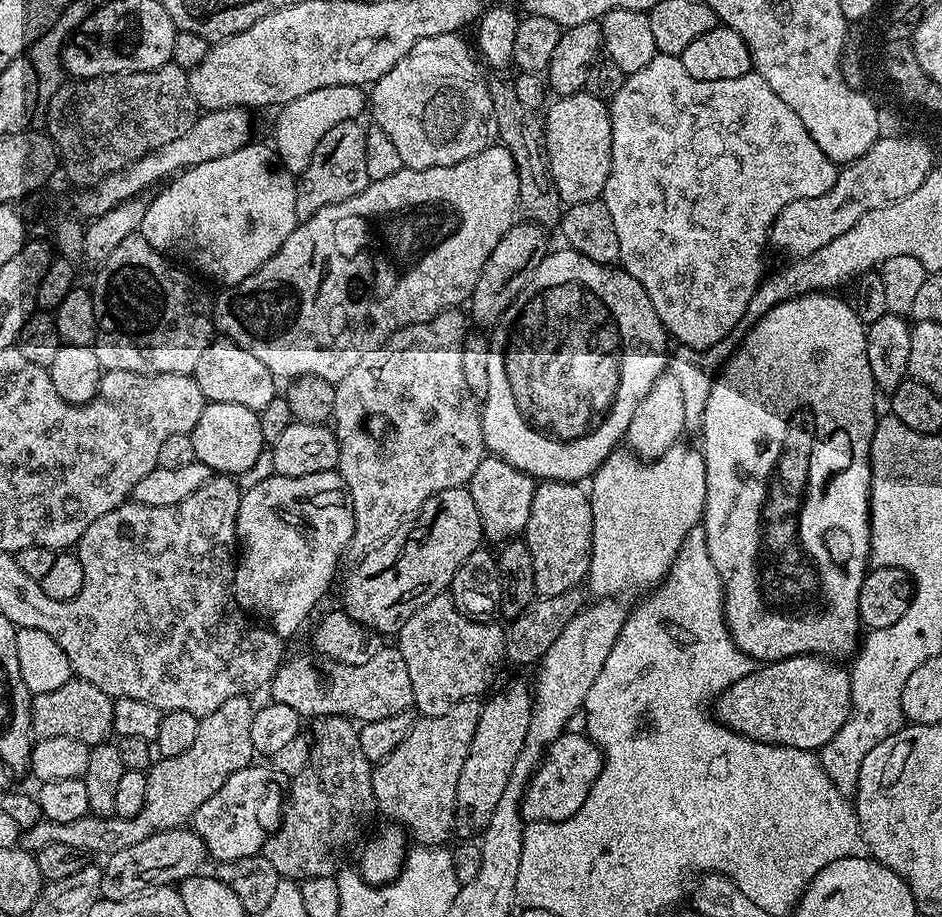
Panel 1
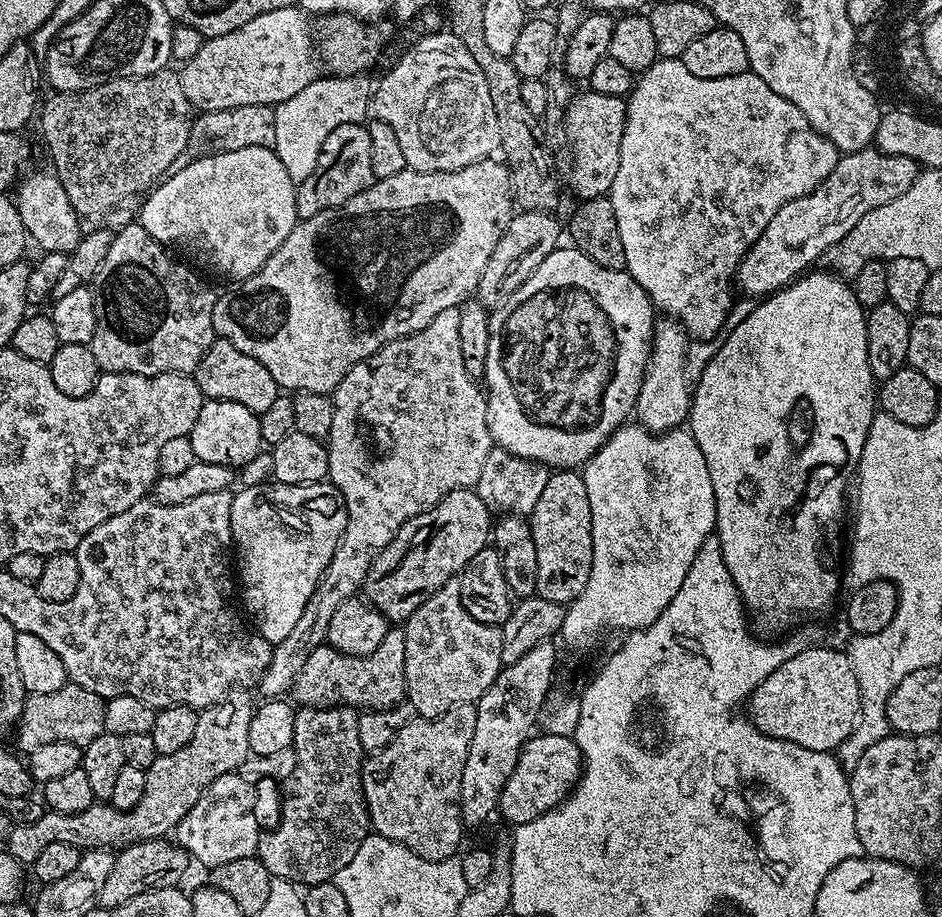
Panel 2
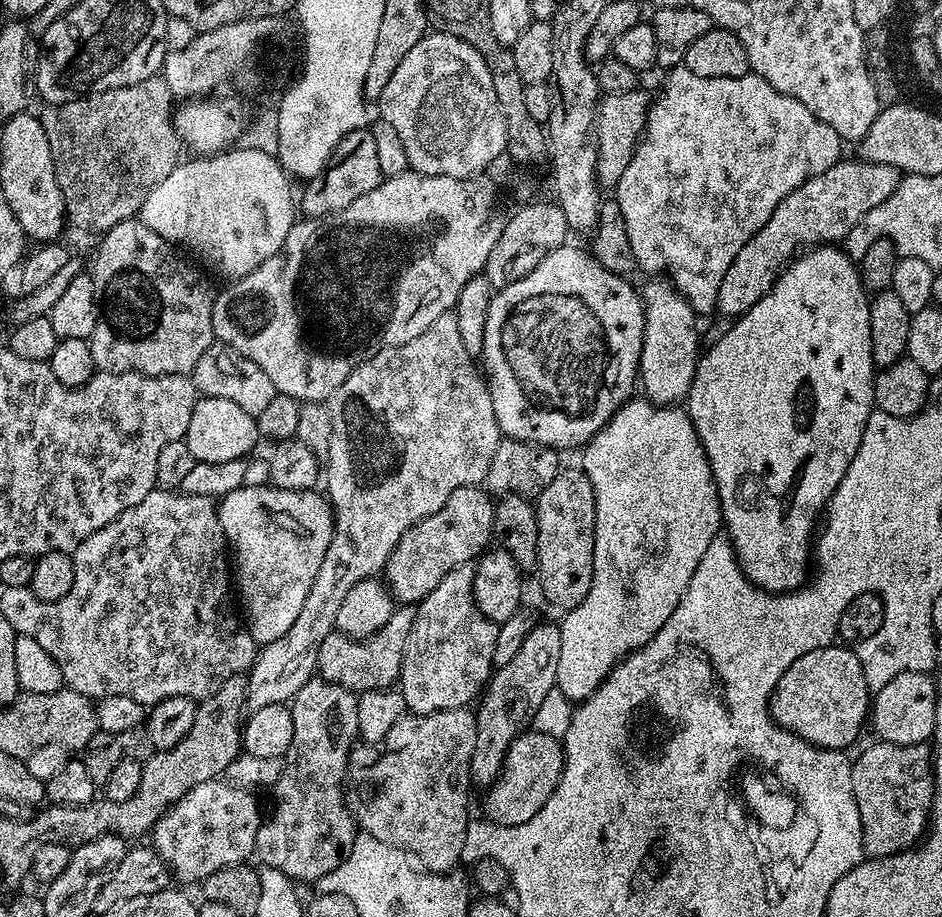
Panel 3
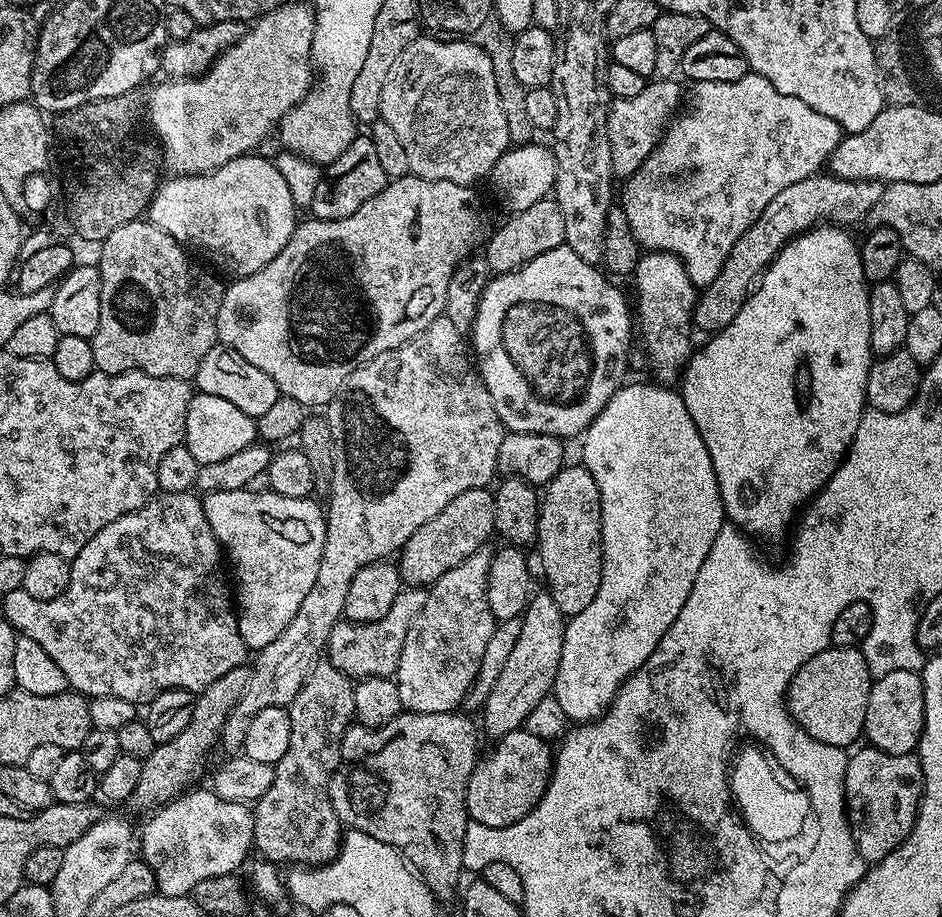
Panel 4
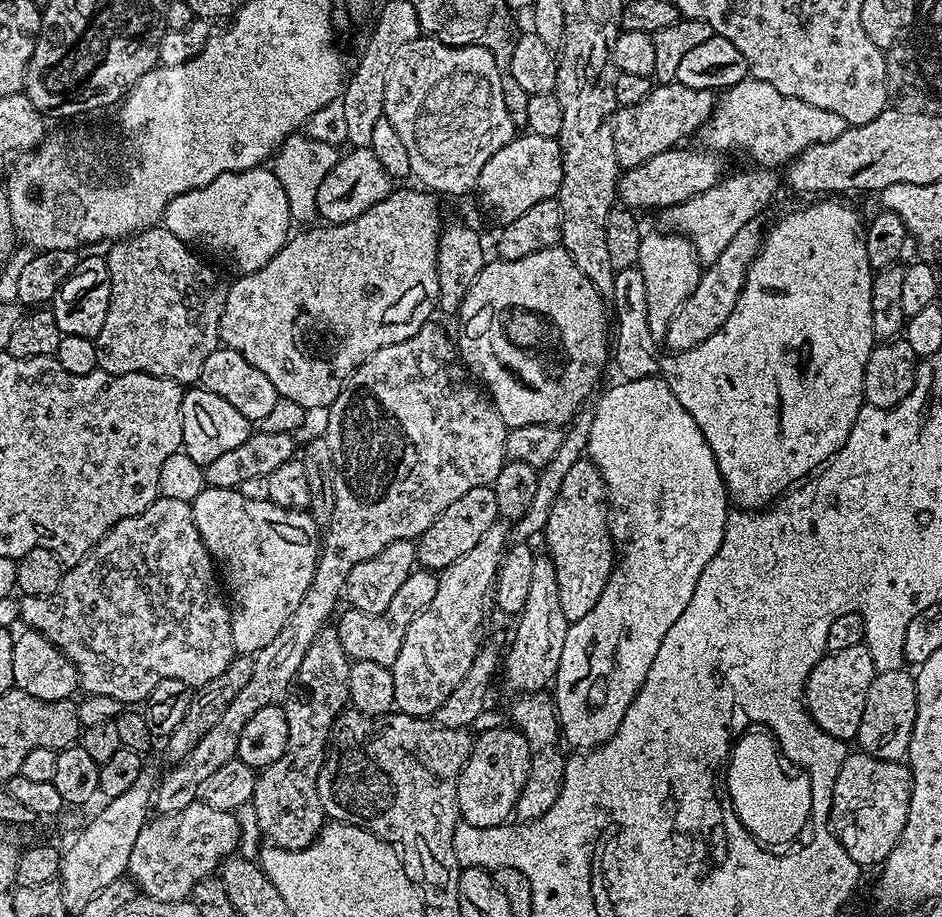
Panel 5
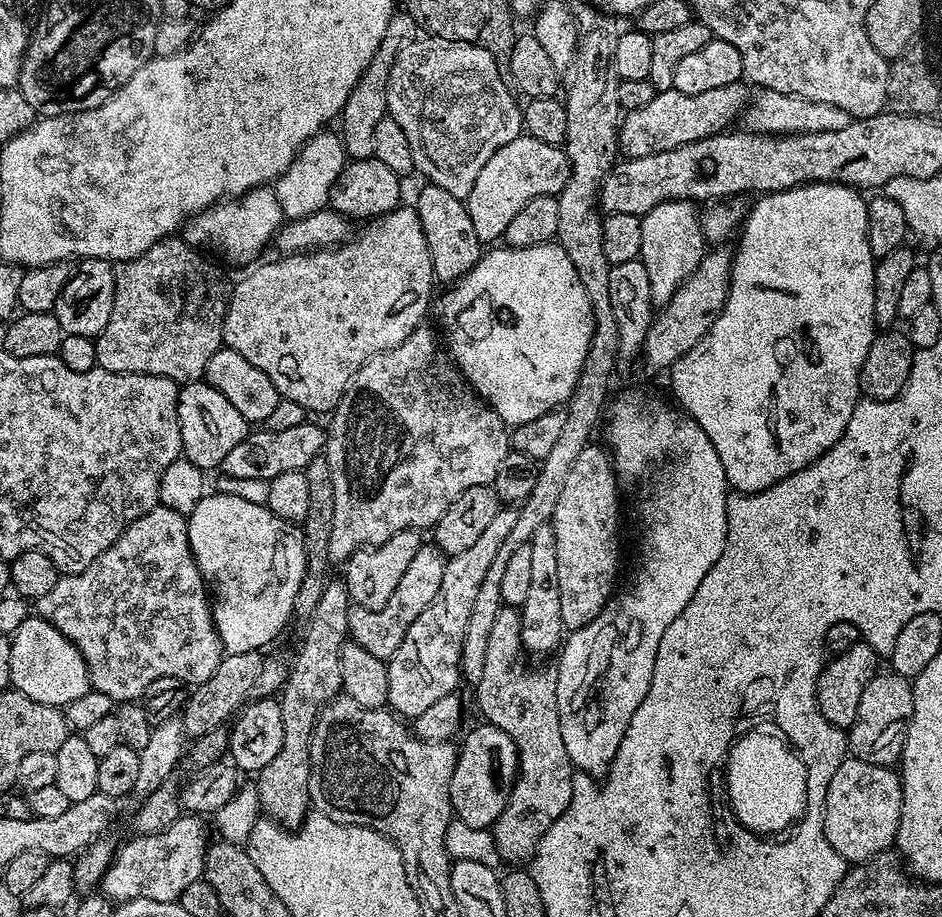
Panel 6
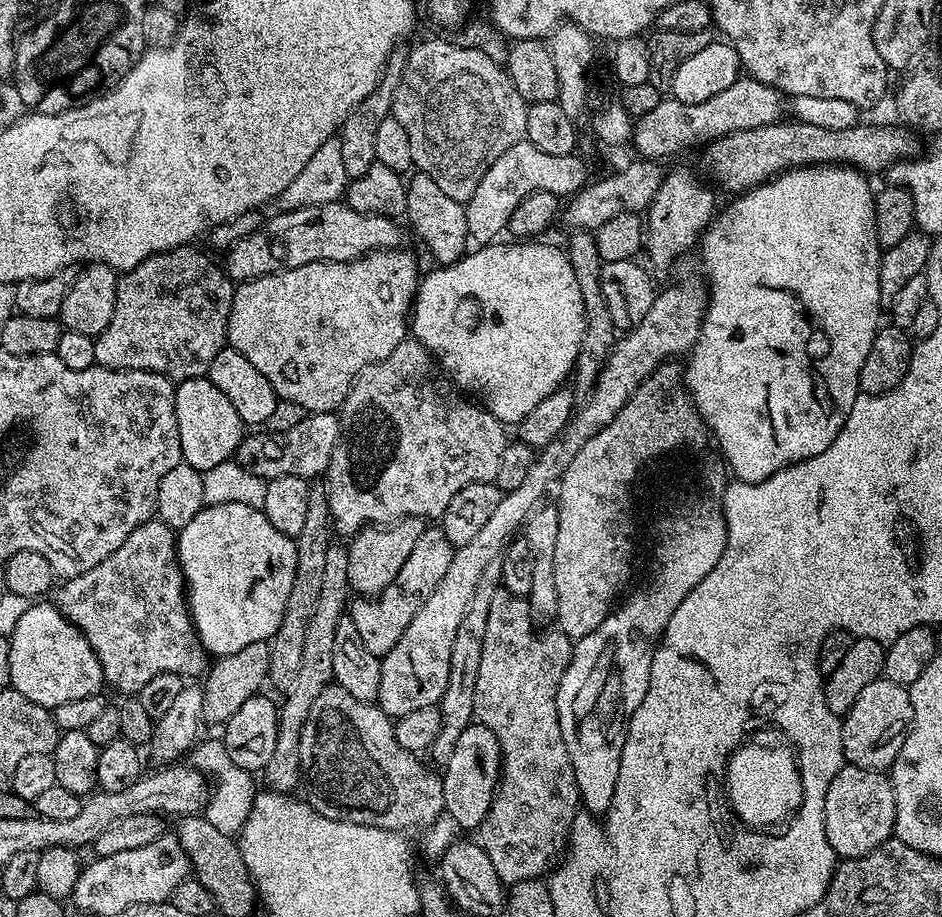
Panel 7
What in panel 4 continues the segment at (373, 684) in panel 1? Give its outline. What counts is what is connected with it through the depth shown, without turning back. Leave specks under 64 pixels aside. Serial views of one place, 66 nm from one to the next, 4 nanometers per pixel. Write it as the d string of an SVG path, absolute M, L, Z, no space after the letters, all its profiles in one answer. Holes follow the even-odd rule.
M404 586L401 587L398 598L394 598L394 606L390 606L390 610L386 610L386 615L378 618L378 622L356 624L342 618L334 630L330 630L326 649L327 663L342 670L342 674L353 681L364 680L368 676L395 677L396 667L402 658L402 646L406 646L406 634L414 618L422 614L422 606L426 606L427 597L427 587Z

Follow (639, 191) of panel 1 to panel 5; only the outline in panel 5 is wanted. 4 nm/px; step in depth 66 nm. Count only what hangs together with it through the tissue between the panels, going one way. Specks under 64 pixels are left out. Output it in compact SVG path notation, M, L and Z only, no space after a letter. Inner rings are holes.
M749 78L723 89L719 93L710 118L700 127L699 139L704 139L702 144L705 149L717 154L745 152L760 168L752 168L749 172L736 172L733 176L725 175L710 190L681 204L675 204L672 208L663 209L663 227L686 236L695 246L697 258L705 265L712 264L718 258L718 254L726 250L734 234L738 234L738 230L742 230L742 226L746 226L751 220L757 219L761 215L759 212L771 202L772 195L776 192L776 176L768 168L783 169L791 164L795 156L802 154L802 150L822 142L834 142L834 138L838 138L838 134L842 134L848 127L850 126L846 118L841 118L830 110L818 110L818 106L810 106L810 102L802 102L802 98L790 98L786 94L781 94L779 90L774 90L774 86L770 86L770 82Z

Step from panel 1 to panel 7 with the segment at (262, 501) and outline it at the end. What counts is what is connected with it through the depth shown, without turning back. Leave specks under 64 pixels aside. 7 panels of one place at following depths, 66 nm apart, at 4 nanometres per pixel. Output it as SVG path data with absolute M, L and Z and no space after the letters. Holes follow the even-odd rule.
M242 502L207 505L198 514L194 514L194 519L191 522L186 522L186 526L179 529L176 538L176 557L184 575L188 612L192 616L192 627L196 629L196 639L204 647L205 652L219 658L226 654L235 654L237 650L243 650L245 646L250 646L254 642L271 641L273 634L278 630L278 626L282 626L282 614L286 614L286 601L290 599L290 586L294 586L296 542L293 537L282 534L282 530L278 530L270 522L270 518L266 518L263 510L251 508L250 505Z

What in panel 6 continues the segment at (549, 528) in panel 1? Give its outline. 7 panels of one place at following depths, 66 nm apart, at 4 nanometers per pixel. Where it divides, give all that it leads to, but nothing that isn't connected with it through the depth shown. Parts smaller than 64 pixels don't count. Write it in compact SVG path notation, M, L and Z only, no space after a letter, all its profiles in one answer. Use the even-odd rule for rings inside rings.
M592 442L578 454L574 466L570 466L570 474L566 474L562 495L550 521L558 550L558 599L562 601L562 622L568 630L586 626L598 618L617 587L620 536L616 533L616 519L620 516L621 485L611 455L601 445L600 448Z

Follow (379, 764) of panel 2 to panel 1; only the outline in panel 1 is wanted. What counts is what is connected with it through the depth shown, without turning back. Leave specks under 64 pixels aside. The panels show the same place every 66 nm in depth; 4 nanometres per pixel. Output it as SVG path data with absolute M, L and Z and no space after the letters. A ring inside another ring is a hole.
M479 699L458 702L446 714L441 716L425 716L417 719L416 724L406 734L402 746L390 754L382 763L372 769L372 785L376 807L381 813L389 816L389 821L407 830L417 845L440 846L445 843L448 835L453 835L456 822L456 787L458 774L462 774L462 766L466 762L466 754L470 750L470 742L474 738L474 730L478 726L478 718L482 704Z

